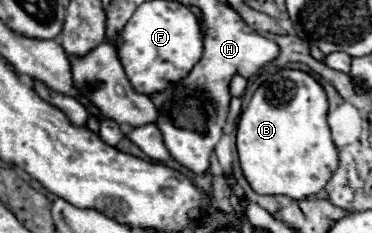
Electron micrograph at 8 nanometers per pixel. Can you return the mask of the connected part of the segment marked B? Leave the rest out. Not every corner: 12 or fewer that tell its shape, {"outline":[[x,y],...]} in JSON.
{"outline":[[279,70],[241,114],[237,152],[257,194],[295,200],[339,164],[327,94]]}

